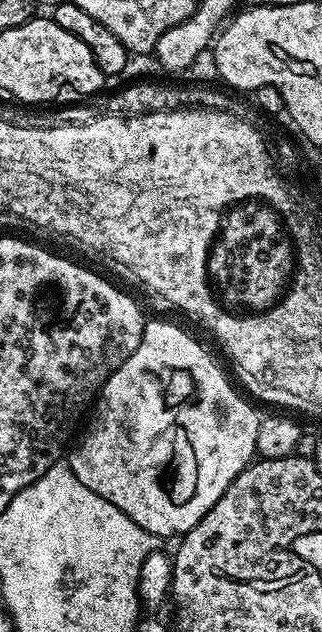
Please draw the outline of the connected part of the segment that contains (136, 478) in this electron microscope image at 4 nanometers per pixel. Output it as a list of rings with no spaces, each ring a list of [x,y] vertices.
[[[144,321],[141,344],[107,377],[98,406],[95,423],[88,428],[83,443],[71,458],[69,454],[73,476],[159,540],[190,532],[256,457],[260,415],[231,387],[214,356],[193,335],[171,322]]]

